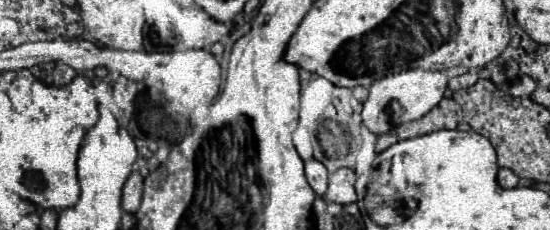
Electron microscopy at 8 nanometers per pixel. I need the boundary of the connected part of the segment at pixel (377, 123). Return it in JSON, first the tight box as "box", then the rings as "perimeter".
{"box":[361,69,447,133],"perimeter":[[[407,69],[399,73],[391,73],[385,77],[379,77],[371,87],[369,87],[369,97],[363,105],[361,117],[363,125],[375,133],[387,133],[399,123],[409,123],[425,113],[429,113],[441,99],[447,89],[447,75],[443,71],[425,71],[425,69]]]}

